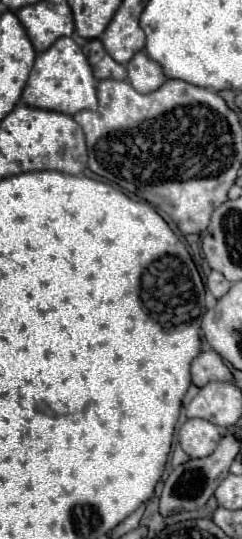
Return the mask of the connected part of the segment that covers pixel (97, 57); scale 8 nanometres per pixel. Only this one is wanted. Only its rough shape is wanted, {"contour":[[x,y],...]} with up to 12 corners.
{"contour":[[93,38],[83,52],[95,78],[125,80],[127,70]]}

